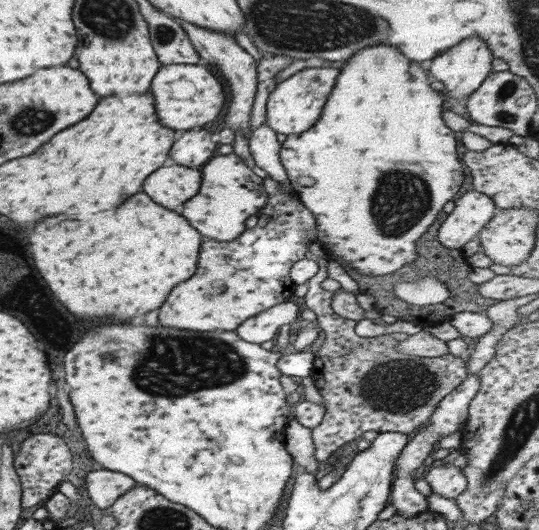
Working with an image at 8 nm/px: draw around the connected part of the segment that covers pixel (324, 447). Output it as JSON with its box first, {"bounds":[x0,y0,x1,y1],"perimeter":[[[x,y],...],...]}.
{"bounds":[300,284,467,463],"perimeter":[[[309,284],[309,290],[307,290],[307,294],[303,296],[300,300],[300,306],[302,308],[309,308],[315,313],[317,323],[319,323],[319,328],[324,332],[324,340],[319,349],[314,353],[314,361],[312,372],[310,373],[310,380],[314,385],[314,388],[318,391],[318,394],[321,396],[321,399],[324,401],[324,416],[320,421],[320,424],[311,429],[311,442],[313,443],[313,453],[307,455],[307,458],[310,461],[315,463],[317,462],[325,462],[327,457],[334,451],[339,448],[345,442],[349,442],[351,440],[356,439],[357,437],[361,437],[365,432],[373,431],[379,433],[383,432],[401,432],[402,434],[408,435],[409,433],[415,434],[418,429],[421,429],[431,417],[431,412],[434,411],[434,407],[445,397],[449,392],[452,392],[464,379],[467,374],[465,361],[463,358],[452,356],[447,353],[441,357],[429,357],[424,358],[423,356],[406,356],[405,353],[399,353],[399,351],[395,351],[396,340],[389,337],[388,334],[381,335],[380,337],[371,337],[371,338],[361,338],[357,336],[357,333],[354,331],[354,324],[356,323],[354,320],[347,320],[345,318],[341,318],[338,314],[333,312],[333,309],[329,306],[331,304],[331,294],[333,291],[327,291],[321,288],[319,284]]]}

